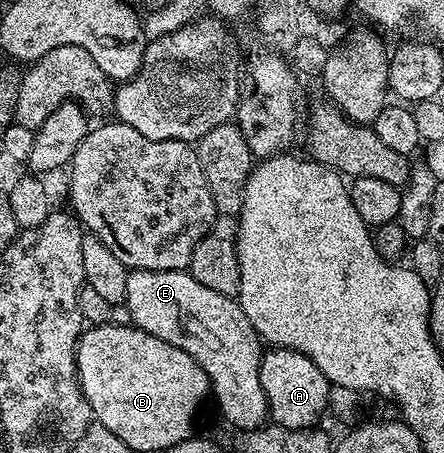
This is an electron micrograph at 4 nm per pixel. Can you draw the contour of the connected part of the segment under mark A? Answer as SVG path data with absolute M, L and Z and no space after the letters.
M271 347L261 359L259 375L267 396L269 417L274 424L286 429L313 429L320 424L323 412L328 412L332 384L325 379L325 375L321 375L321 367L317 367L313 359L292 349Z

